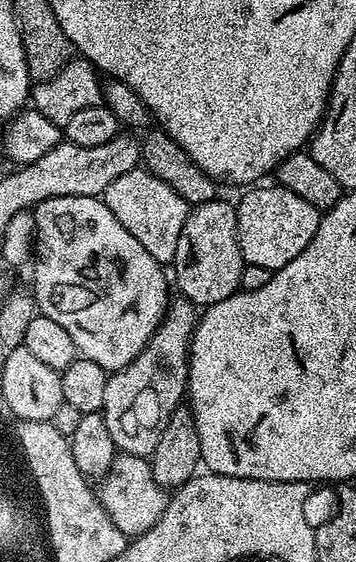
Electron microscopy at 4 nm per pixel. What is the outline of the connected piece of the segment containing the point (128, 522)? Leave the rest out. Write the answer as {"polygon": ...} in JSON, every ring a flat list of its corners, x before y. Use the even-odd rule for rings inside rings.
{"polygon":[[119,452,115,459,111,461,111,469,107,471,107,475,102,477,97,484,97,497,103,509,111,515,113,526,117,526,117,530,121,530,123,535,128,538,134,538,145,534,145,530,149,530,165,510,169,496,162,486,153,478,153,470,151,469,150,459,134,456,128,452]]}

